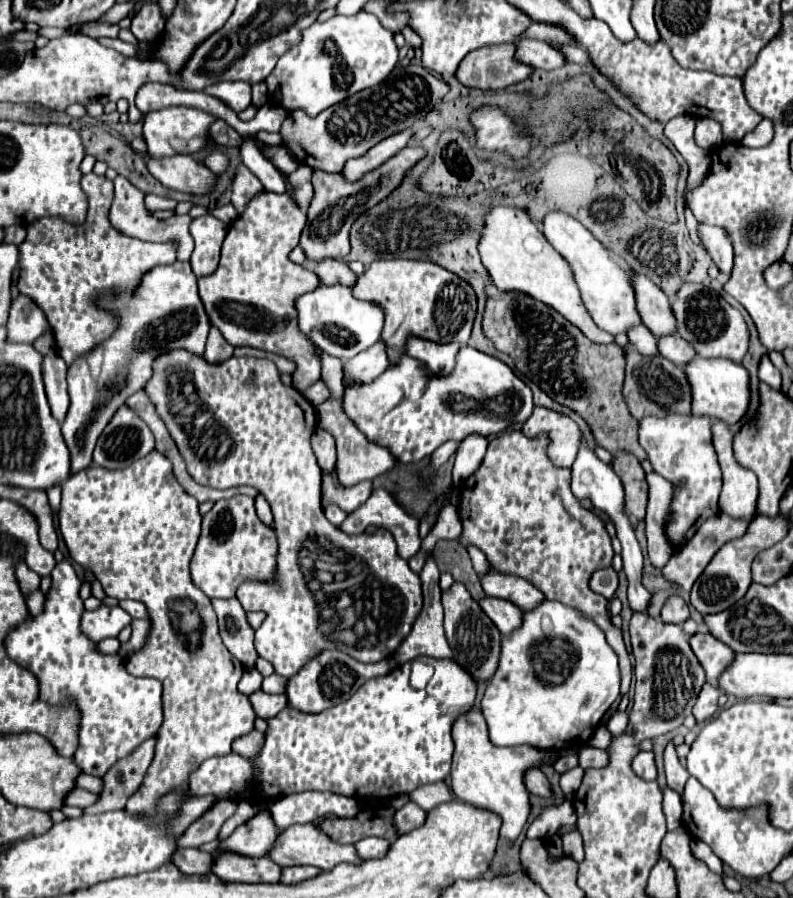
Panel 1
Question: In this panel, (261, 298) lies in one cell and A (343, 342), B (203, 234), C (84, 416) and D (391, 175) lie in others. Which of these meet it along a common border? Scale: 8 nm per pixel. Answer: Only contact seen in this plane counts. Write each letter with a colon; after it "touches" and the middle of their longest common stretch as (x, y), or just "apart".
A: touches (295, 316)
B: touches (219, 256)
C: touches (202, 302)
D: touches (303, 227)

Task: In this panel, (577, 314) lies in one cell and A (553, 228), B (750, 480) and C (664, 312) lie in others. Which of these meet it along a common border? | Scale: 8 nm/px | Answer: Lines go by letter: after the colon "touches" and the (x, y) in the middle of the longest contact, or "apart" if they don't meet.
A: touches (575, 280)
B: apart
C: apart

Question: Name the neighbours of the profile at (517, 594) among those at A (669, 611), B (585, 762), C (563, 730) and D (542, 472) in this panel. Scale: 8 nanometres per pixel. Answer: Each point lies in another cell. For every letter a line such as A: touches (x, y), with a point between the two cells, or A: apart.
A: apart
B: apart
C: touches (534, 606)
D: touches (520, 577)

